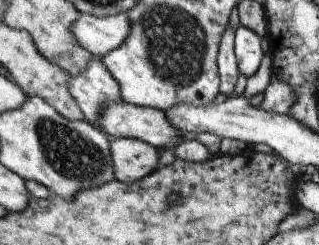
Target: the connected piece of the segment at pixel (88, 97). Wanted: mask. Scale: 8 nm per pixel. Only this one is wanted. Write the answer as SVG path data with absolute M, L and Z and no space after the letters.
M89 60L83 72L77 76L70 75L67 88L78 102L85 119L92 125L97 122L103 106L119 100L123 102L117 80L100 60Z

